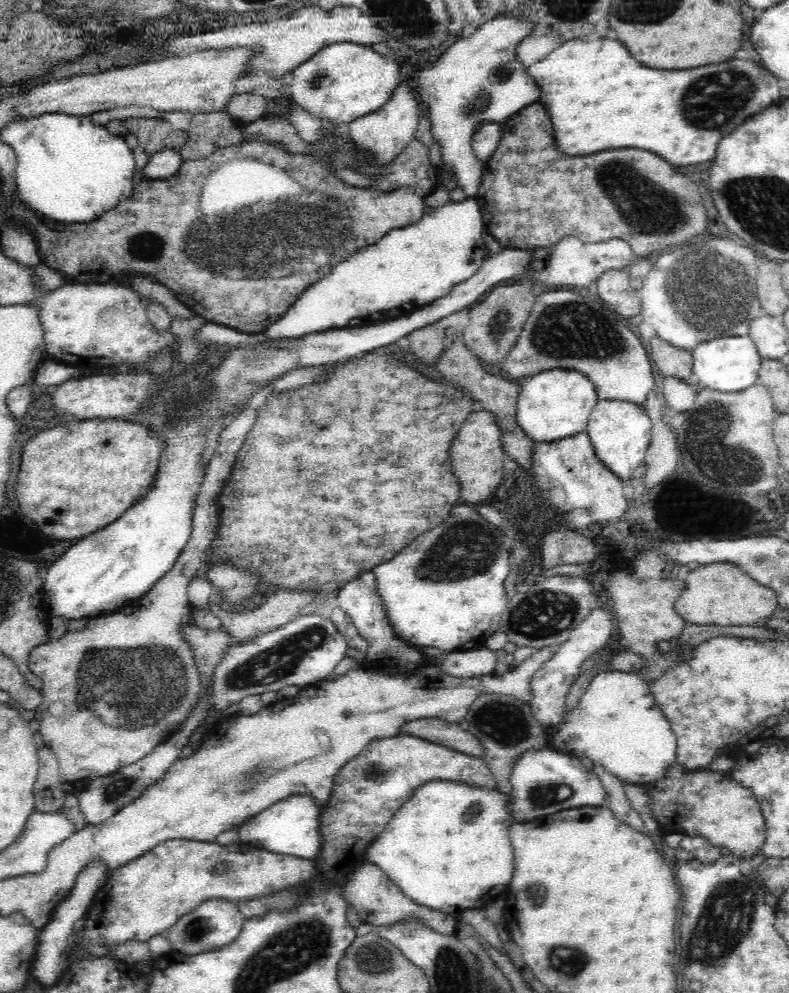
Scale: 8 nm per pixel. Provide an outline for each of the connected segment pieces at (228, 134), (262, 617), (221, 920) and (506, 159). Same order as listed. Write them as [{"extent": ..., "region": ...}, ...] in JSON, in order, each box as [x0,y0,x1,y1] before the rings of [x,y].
[{"extent":[178,110,289,161],"region":[[[226,110],[210,114],[195,114],[187,129],[188,142],[182,146],[178,155],[182,161],[200,159],[207,157],[220,147],[238,146],[246,142],[266,143],[269,146],[282,147],[289,152],[284,142],[264,140],[259,136],[247,137],[243,131],[246,127],[248,126],[236,123],[230,112]]]},{"extent":[208,589,315,645],"region":[[[279,589],[273,594],[274,596],[270,596],[266,600],[266,604],[262,604],[259,608],[248,608],[246,611],[240,611],[239,614],[230,614],[229,611],[222,610],[218,605],[214,605],[214,602],[208,603],[208,610],[221,621],[221,624],[232,635],[231,642],[237,642],[238,645],[241,645],[242,642],[248,642],[250,639],[258,637],[258,634],[269,633],[274,629],[285,626],[291,621],[291,617],[294,617],[294,614],[309,605],[315,598],[315,594],[311,594],[310,590],[292,591]]]},{"extent":[164,898,246,954],"region":[[[206,898],[206,901],[196,906],[194,910],[180,916],[169,929],[165,930],[164,934],[172,948],[180,950],[182,954],[202,954],[233,942],[240,933],[245,920],[246,918],[239,911],[236,902],[226,901],[223,898]]]},{"extent":[476,102,706,256],"region":[[[533,102],[508,118],[501,126],[501,140],[490,158],[485,160],[476,200],[482,208],[486,232],[503,248],[546,248],[562,238],[576,237],[583,243],[621,238],[631,244],[634,255],[648,256],[676,242],[692,240],[706,230],[706,210],[698,186],[678,174],[669,162],[646,150],[608,150],[582,158],[562,158],[550,138],[550,113]]]}]

